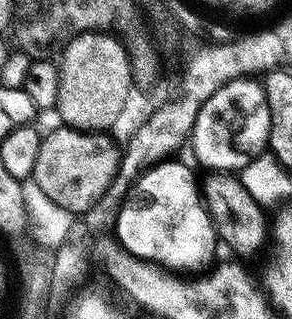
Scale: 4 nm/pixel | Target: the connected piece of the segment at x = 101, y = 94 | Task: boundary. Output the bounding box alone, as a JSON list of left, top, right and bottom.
[56,31,134,132]

